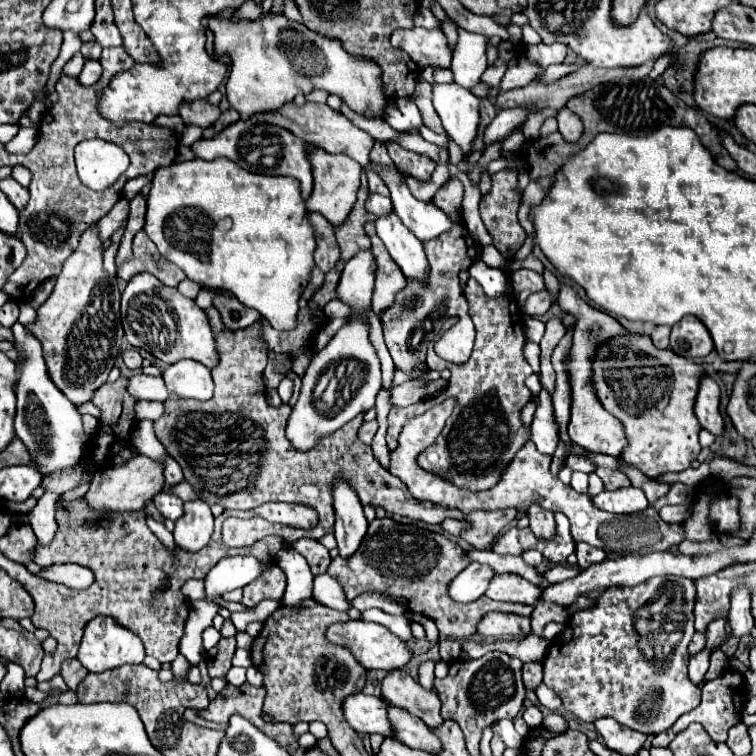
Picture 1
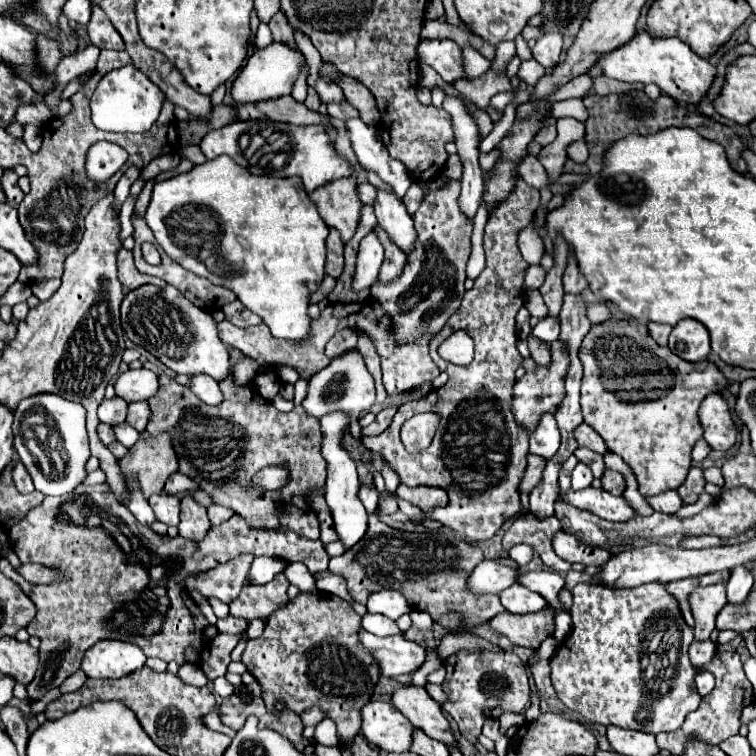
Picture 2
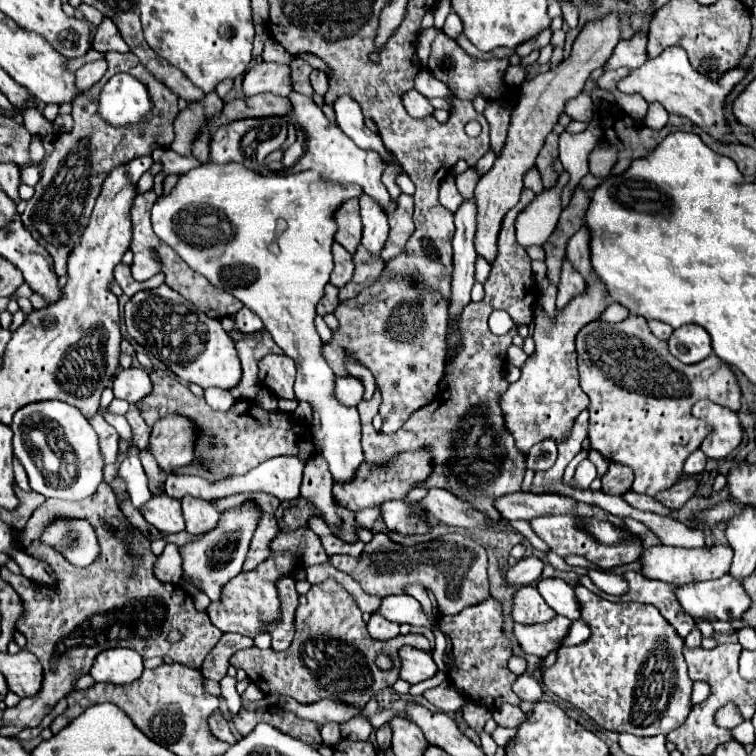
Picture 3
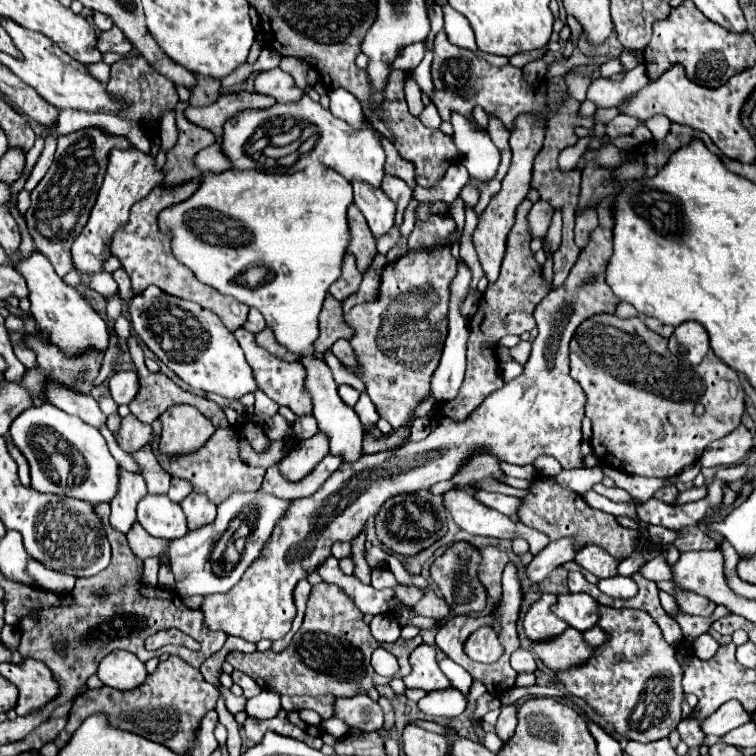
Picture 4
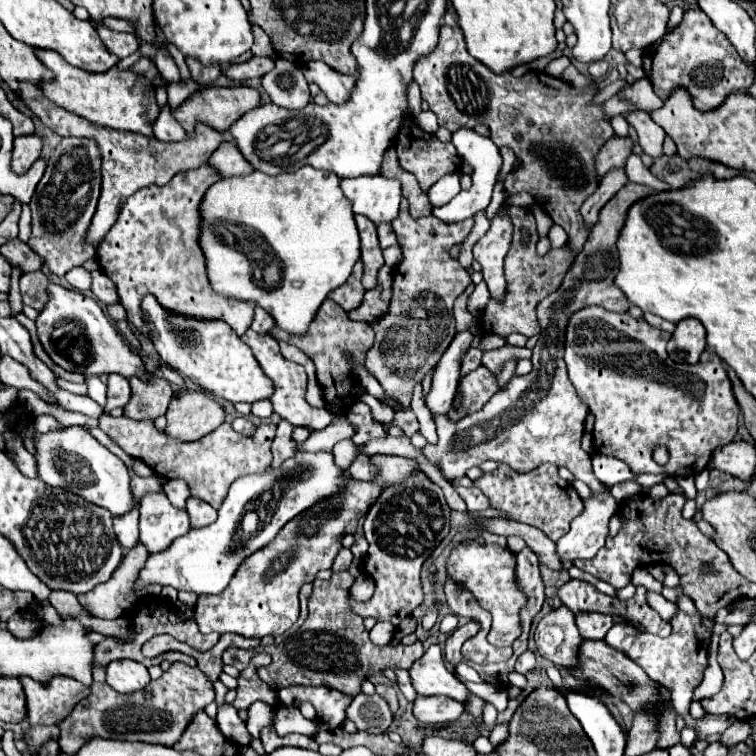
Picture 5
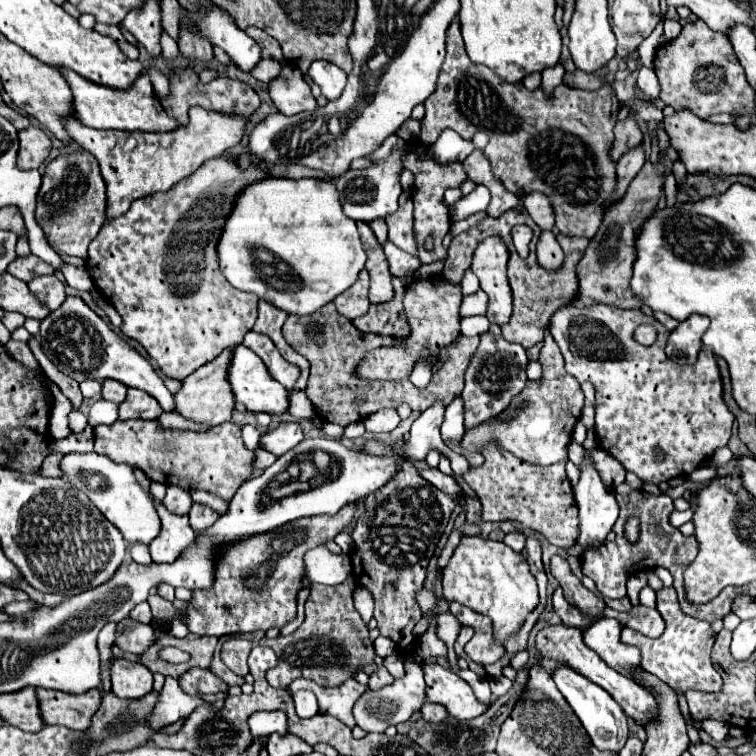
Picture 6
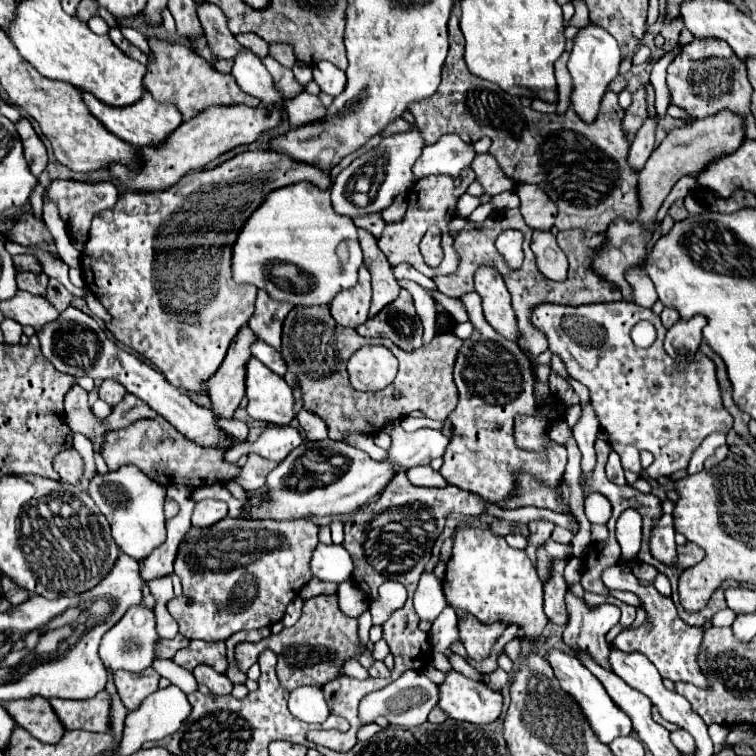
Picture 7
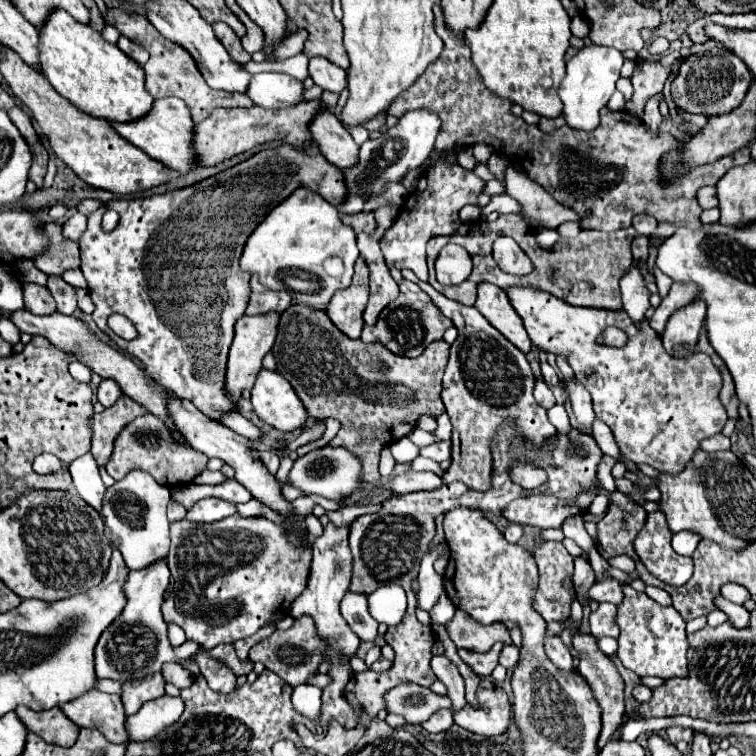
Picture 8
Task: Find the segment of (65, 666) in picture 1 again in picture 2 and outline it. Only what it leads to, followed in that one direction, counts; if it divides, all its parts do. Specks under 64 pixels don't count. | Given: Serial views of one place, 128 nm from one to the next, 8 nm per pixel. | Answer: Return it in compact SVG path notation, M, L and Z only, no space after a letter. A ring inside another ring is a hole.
M78 670L78 672L74 672L72 676L68 676L68 678L62 682L60 690L62 690L64 694L66 694L66 692L74 692L74 690L78 690L84 682L86 682L86 674L84 674L82 670Z

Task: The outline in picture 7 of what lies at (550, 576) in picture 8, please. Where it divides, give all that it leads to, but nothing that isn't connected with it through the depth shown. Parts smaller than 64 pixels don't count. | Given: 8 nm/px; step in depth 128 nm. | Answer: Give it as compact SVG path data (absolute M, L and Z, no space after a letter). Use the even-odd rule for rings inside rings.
M554 558L552 578L544 586L544 612L552 622L560 626L568 624L568 610L565 604L567 584L563 576L565 566L566 558Z

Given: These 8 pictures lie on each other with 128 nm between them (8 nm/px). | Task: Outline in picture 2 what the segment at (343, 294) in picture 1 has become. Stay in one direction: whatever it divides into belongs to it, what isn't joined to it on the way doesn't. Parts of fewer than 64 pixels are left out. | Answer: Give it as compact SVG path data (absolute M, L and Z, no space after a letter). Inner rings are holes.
M370 232L368 236L362 238L358 258L356 258L356 270L352 276L352 288L356 292L366 290L376 282L378 270L382 266L382 258L384 258L384 248L374 236L374 232ZM348 350L336 358L330 360L326 368L316 372L308 380L308 394L302 400L302 408L306 410L308 416L322 418L324 414L330 412L344 412L350 416L350 431L354 438L361 438L361 426L358 423L358 416L362 412L368 412L376 402L376 390L374 390L374 378L366 368L364 356L360 350Z

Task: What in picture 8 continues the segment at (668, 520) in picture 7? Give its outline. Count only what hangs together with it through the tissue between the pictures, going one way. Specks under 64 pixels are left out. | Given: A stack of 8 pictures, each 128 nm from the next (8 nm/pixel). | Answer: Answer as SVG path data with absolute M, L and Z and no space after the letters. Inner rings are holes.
M662 512L648 514L646 526L638 532L634 540L636 552L644 566L672 586L682 586L692 576L692 558L680 556L672 550L672 532L666 526L666 516Z

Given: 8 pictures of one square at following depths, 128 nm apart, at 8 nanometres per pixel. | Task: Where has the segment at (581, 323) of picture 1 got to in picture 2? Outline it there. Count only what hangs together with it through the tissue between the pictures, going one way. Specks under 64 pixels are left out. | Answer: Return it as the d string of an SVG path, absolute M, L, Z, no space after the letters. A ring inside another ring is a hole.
M570 256L568 258L568 266L566 266L566 272L564 272L564 292L566 294L580 294L584 288L586 288L586 280L582 278L582 274L578 272L576 264L574 264L574 258ZM582 422L580 426L576 426L576 430L574 430L574 438L576 438L578 446L582 446L582 448L590 448L590 450L602 454L602 456L610 452L608 446L606 446L606 442L602 440L602 436L600 436L592 426L588 426L586 422Z

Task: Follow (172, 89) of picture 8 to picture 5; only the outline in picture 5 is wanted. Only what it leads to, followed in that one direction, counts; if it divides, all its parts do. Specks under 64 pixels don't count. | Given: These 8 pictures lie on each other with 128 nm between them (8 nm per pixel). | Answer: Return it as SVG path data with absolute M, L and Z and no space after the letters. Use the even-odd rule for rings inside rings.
M238 86L238 88L206 88L202 92L192 94L192 98L188 98L182 106L178 106L176 110L172 110L172 116L182 124L182 128L192 134L194 128L198 124L206 124L218 132L226 132L230 128L230 124L242 116L242 112L254 108L260 104L260 94L254 88L246 88L246 86Z

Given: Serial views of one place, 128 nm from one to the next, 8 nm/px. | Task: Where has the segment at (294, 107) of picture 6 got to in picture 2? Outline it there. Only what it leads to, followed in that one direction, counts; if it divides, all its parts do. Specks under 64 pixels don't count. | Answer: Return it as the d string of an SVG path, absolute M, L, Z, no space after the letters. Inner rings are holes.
M272 42L266 48L256 48L248 60L246 68L242 64L236 80L232 82L232 98L236 104L246 104L246 102L262 102L262 100L274 100L280 96L286 96L292 92L300 72L306 68L306 58L300 50L294 50L292 46L284 42Z

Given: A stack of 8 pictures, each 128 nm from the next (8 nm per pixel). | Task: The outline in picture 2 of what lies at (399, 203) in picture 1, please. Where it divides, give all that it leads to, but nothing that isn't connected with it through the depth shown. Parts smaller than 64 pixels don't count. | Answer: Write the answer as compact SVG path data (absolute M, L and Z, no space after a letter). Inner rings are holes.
M360 118L348 120L346 128L362 168L374 170L386 184L392 186L392 192L400 200L404 200L406 190L410 186L410 174L400 160L394 160L388 154L378 130L374 126L364 124Z

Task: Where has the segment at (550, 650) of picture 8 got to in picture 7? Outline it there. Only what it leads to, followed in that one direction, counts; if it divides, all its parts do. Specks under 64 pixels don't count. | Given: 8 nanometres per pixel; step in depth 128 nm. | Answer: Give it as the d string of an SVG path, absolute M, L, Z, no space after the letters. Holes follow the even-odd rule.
M552 650L552 652L548 654L548 662L550 662L550 666L552 666L552 670L554 670L554 674L556 674L558 682L560 682L560 688L562 688L566 694L570 694L570 696L578 702L578 706L582 708L582 714L586 716L590 728L594 730L594 734L598 736L598 740L600 740L602 744L610 744L614 738L618 738L618 736L628 736L628 734L632 732L630 718L614 704L614 700L610 700L608 692L606 692L604 686L598 682L598 678L592 676L592 674L588 672L588 668L584 668L584 666L580 664L580 660L576 660L576 656L566 654L566 652L560 652L560 650Z

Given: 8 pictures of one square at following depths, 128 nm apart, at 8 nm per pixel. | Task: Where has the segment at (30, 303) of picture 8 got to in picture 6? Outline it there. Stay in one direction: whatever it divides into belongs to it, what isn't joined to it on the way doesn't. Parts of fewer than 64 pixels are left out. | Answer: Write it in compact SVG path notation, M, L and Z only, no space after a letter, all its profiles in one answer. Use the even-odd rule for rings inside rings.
M16 256L10 266L8 266L8 272L24 282L30 282L34 276L42 276L42 274L52 274L54 268L50 264L46 264L44 260L40 260L38 256Z

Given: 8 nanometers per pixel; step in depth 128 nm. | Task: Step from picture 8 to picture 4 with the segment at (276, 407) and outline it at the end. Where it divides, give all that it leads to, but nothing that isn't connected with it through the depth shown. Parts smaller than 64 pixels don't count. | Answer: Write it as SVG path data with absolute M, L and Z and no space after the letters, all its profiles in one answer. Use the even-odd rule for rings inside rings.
M148 286L144 292L136 294L130 300L128 312L138 340L192 388L214 392L228 400L238 400L258 388L238 340L234 340L234 334L214 312L196 302L170 296L156 286Z

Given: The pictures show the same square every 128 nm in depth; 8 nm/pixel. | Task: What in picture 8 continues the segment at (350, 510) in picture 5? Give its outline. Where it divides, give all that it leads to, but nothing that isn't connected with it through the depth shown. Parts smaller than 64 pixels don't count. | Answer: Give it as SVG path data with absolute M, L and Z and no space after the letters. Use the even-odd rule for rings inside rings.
M232 514L212 524L178 520L170 524L170 538L172 544L168 552L168 568L172 572L172 584L162 604L162 614L166 622L178 624L186 632L188 640L194 640L204 648L248 638L264 624L282 620L290 614L290 604L294 598L306 588L312 564L310 544L292 544L290 532L266 518L242 518Z

